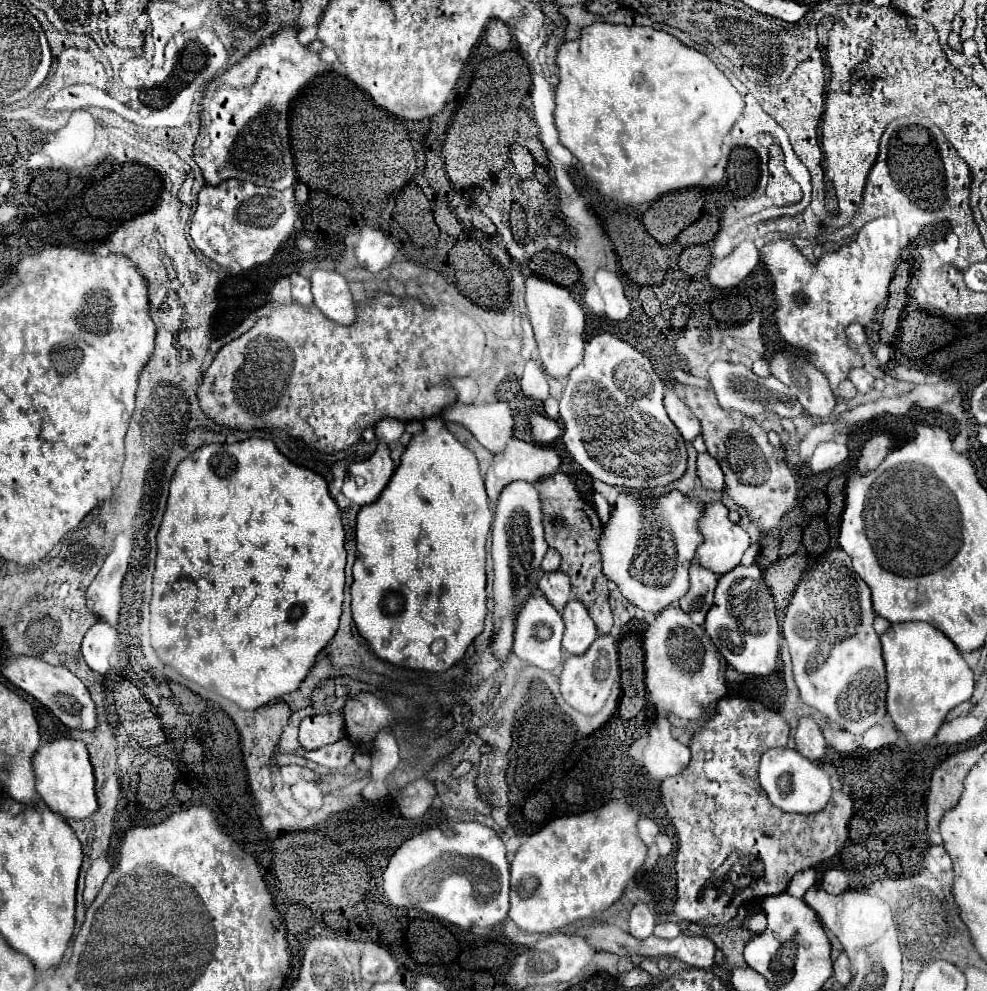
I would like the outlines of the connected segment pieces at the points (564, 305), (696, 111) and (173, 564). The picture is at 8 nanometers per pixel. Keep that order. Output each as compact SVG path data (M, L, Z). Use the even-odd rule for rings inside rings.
M529 275L525 279L525 287L527 287L525 303L539 347L539 359L549 375L563 379L583 357L583 329L585 329L583 309L575 303L575 299L565 287L541 279L539 275Z
M615 23L589 25L579 39L559 47L557 65L559 85L553 115L559 141L583 163L583 169L587 169L587 163L595 163L597 173L585 171L587 179L601 195L621 205L637 207L671 193L673 187L697 187L705 171L719 161L723 137L743 113L741 95L707 55L683 45L671 33L653 27Z
M245 439L233 445L203 445L187 459L183 459L171 479L167 509L157 533L157 565L153 573L153 599L151 599L151 647L157 657L189 681L223 695L237 703L241 709L257 709L271 699L293 693L315 665L317 655L333 639L343 605L345 587L345 533L337 503L331 499L327 483L321 475L297 467L279 453L269 439ZM163 607L171 611L171 623L163 623Z

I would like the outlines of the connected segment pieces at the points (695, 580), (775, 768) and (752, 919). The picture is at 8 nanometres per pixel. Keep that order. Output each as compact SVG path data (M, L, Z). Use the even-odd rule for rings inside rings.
M697 561L689 567L689 591L681 599L681 609L691 617L693 623L703 625L709 607L713 605L713 591L717 585L717 575L699 567Z
M775 747L761 755L759 783L767 791L771 803L781 811L793 813L815 813L821 811L831 797L829 775L817 765L799 755L799 751L789 747Z
M751 913L751 915L747 915L745 925L741 923L741 927L745 927L747 931L751 931L751 933L757 935L766 929L767 920L763 913Z

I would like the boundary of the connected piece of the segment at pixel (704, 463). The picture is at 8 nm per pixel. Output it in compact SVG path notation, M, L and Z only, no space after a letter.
M699 453L699 457L697 457L697 475L699 475L703 487L713 489L713 491L723 491L725 475L723 475L719 463L709 453Z

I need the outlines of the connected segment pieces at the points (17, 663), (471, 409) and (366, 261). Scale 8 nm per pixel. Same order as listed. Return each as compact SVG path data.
M19 655L19 657L9 657L1 665L1 673L5 675L7 681L11 681L15 687L23 689L31 697L35 697L39 703L49 707L53 715L65 723L71 729L93 729L97 723L95 715L95 703L87 691L87 687L63 665L49 665L41 657L29 657L29 655Z
M457 401L455 405L447 407L441 417L445 421L465 425L491 453L501 453L507 445L507 439L513 435L511 409L501 401L489 405L463 405Z
M369 225L361 227L361 237L355 245L355 257L367 271L381 271L385 269L397 253L397 247L385 237L379 229L373 229Z

